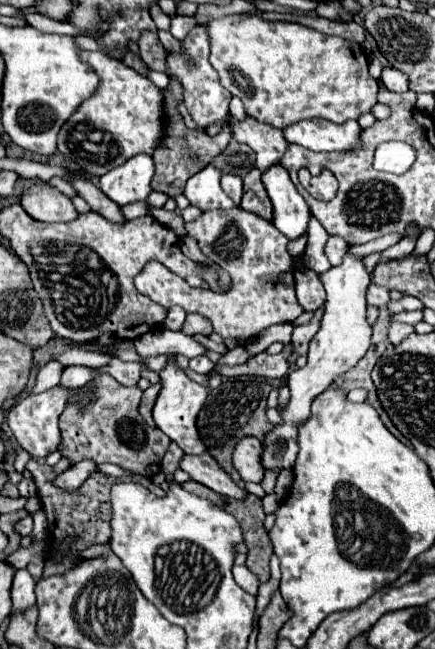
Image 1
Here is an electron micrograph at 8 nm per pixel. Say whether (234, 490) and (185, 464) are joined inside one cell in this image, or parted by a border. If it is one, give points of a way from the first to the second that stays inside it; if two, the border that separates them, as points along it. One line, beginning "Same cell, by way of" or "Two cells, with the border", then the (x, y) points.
Same cell, by way of (223, 478)

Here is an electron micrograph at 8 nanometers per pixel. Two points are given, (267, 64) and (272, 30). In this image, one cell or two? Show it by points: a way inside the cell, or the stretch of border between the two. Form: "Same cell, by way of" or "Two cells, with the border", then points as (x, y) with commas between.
Same cell, by way of (270, 48)

